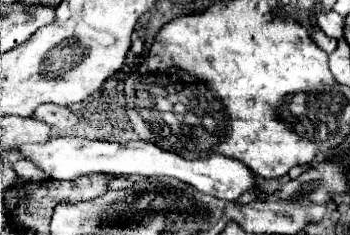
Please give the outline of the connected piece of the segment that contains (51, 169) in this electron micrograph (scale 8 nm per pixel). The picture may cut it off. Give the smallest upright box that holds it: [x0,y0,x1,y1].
[18,137,254,201]

